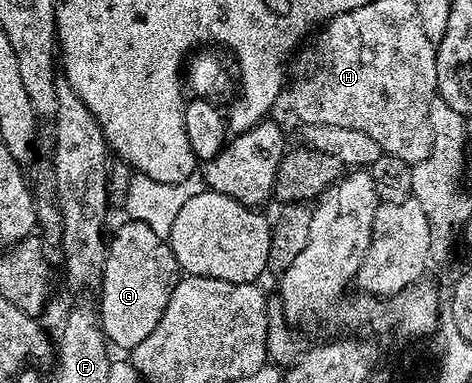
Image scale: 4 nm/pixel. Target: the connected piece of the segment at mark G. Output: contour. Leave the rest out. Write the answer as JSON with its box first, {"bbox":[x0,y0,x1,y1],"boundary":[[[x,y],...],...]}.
{"bbox":[97,218,181,349],"boundary":[[[128,218],[126,222],[116,229],[115,236],[112,239],[110,236],[106,244],[103,293],[97,302],[97,310],[108,344],[112,348],[130,349],[141,345],[141,341],[157,329],[157,321],[161,321],[165,305],[169,305],[169,297],[181,278],[181,272],[168,240],[157,237],[145,221]]]}

